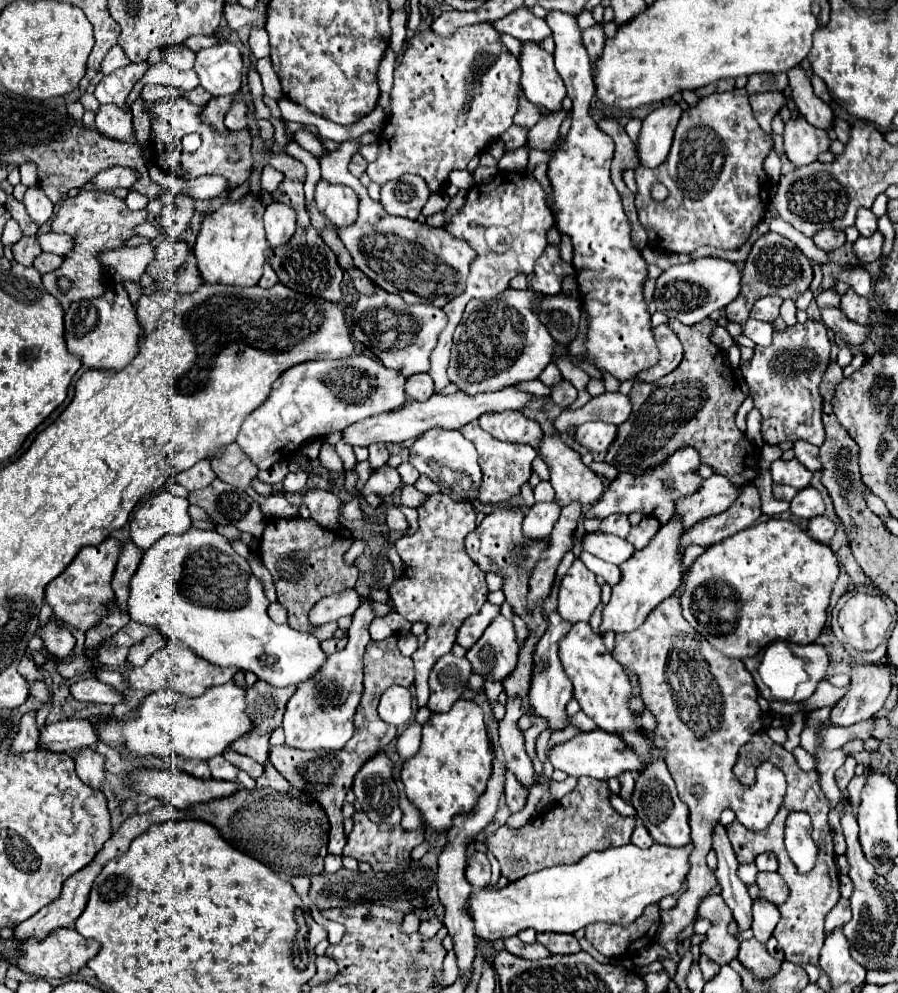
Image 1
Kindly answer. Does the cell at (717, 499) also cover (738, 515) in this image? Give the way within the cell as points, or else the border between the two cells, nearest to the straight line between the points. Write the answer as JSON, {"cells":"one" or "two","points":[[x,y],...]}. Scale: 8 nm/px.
{"cells":"two","points":[[686,529],[690,529],[692,525],[706,517],[727,511],[738,497],[742,495],[745,486]]}

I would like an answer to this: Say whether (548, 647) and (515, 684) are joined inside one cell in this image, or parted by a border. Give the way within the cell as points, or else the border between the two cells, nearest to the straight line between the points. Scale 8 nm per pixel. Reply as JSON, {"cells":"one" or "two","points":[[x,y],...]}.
{"cells":"two","points":[[526,701],[530,694],[534,668],[532,655],[535,646],[538,644],[538,641],[541,641],[545,628],[547,628]]}

